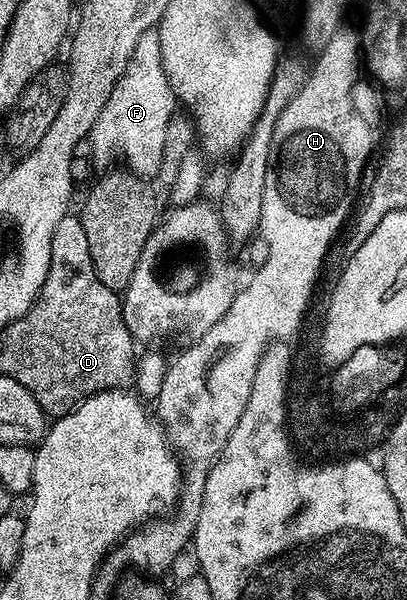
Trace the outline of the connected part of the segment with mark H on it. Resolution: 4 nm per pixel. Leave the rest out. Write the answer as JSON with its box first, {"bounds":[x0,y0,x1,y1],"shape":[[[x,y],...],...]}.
{"bounds":[103,27,375,579],"shape":[[[343,27],[335,31],[335,35],[331,35],[330,41],[327,42],[327,47],[319,50],[316,54],[317,62],[312,62],[311,72],[303,87],[297,92],[295,99],[291,99],[291,103],[283,107],[283,115],[279,115],[279,123],[275,123],[273,154],[269,156],[267,187],[263,187],[263,207],[259,226],[259,236],[267,243],[266,263],[252,270],[253,278],[246,285],[244,282],[238,288],[237,294],[233,296],[231,307],[223,315],[223,319],[219,319],[219,323],[215,323],[211,331],[196,338],[190,344],[193,345],[190,349],[183,350],[174,361],[172,359],[168,362],[162,389],[155,398],[156,420],[170,446],[175,450],[183,470],[181,491],[177,498],[175,512],[172,514],[174,517],[169,521],[169,529],[141,527],[130,532],[117,548],[107,554],[103,562],[104,572],[106,569],[107,572],[113,573],[126,565],[129,571],[136,571],[138,574],[157,579],[160,578],[160,573],[165,573],[172,567],[173,560],[184,549],[186,552],[187,546],[193,540],[195,527],[199,523],[199,507],[203,507],[203,491],[207,483],[207,475],[215,459],[223,451],[231,431],[235,431],[235,423],[239,423],[247,407],[251,383],[255,379],[255,367],[259,367],[259,359],[263,351],[271,344],[288,342],[290,340],[288,337],[302,328],[302,322],[307,317],[305,308],[309,305],[313,284],[321,273],[321,264],[323,266],[326,264],[327,254],[354,208],[355,198],[363,181],[362,173],[375,149],[373,129],[364,121],[366,118],[355,111],[355,104],[352,101],[352,88],[363,73],[363,50],[358,30],[349,28]]]}

